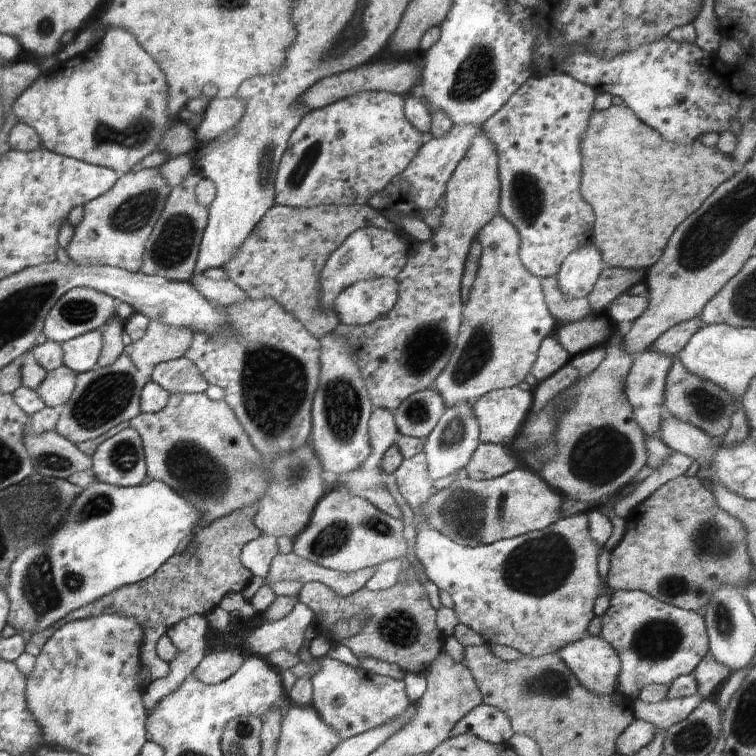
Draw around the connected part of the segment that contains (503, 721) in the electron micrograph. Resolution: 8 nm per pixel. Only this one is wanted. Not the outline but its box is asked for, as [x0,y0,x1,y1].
[450,703,513,744]

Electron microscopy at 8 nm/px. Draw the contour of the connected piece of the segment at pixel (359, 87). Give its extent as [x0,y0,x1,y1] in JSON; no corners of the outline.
[299,60,422,110]

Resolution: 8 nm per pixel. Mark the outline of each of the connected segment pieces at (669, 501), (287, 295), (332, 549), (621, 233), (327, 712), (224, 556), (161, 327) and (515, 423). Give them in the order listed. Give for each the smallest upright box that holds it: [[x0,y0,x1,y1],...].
[[604,475,755,612],[222,204,402,340],[293,489,411,585],[581,105,735,270],[310,654,411,741],[25,505,262,680],[55,319,194,444],[471,387,533,446]]

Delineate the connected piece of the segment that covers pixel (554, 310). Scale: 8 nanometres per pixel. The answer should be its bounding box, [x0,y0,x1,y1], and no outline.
[540,277,593,323]

